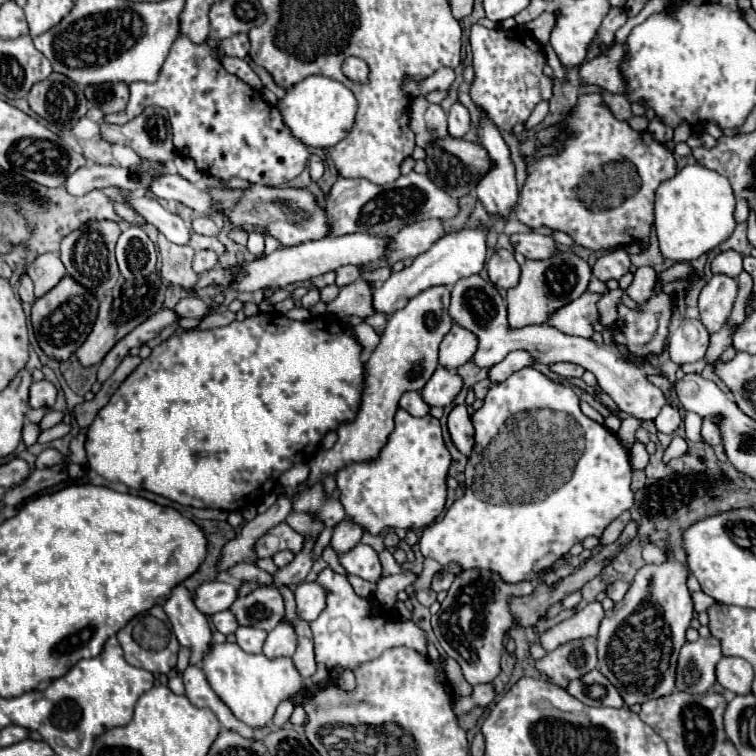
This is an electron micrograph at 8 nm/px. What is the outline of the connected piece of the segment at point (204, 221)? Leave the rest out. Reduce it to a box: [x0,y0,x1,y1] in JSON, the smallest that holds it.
[193,217,219,237]

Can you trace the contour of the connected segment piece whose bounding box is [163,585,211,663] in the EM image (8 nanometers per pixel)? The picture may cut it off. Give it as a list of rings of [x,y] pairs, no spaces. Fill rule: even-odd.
[[[175,585],[163,609],[179,643],[191,649],[191,663],[199,663],[211,645],[211,629],[207,617],[195,607],[191,591],[185,585]]]

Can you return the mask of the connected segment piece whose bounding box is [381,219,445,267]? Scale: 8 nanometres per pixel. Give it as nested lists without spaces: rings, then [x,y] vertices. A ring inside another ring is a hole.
[[[427,219],[427,221],[411,223],[393,237],[391,251],[387,259],[383,259],[381,265],[391,267],[395,261],[417,257],[419,253],[427,251],[435,241],[439,241],[443,235],[445,235],[445,229],[443,229],[441,219]]]

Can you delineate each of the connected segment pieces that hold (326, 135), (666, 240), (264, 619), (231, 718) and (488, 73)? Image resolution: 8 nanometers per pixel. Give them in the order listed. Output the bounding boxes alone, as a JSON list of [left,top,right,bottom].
[[277,75,357,147],[655,163,735,261],[231,587,285,631],[183,665,255,737],[471,25,553,131]]

